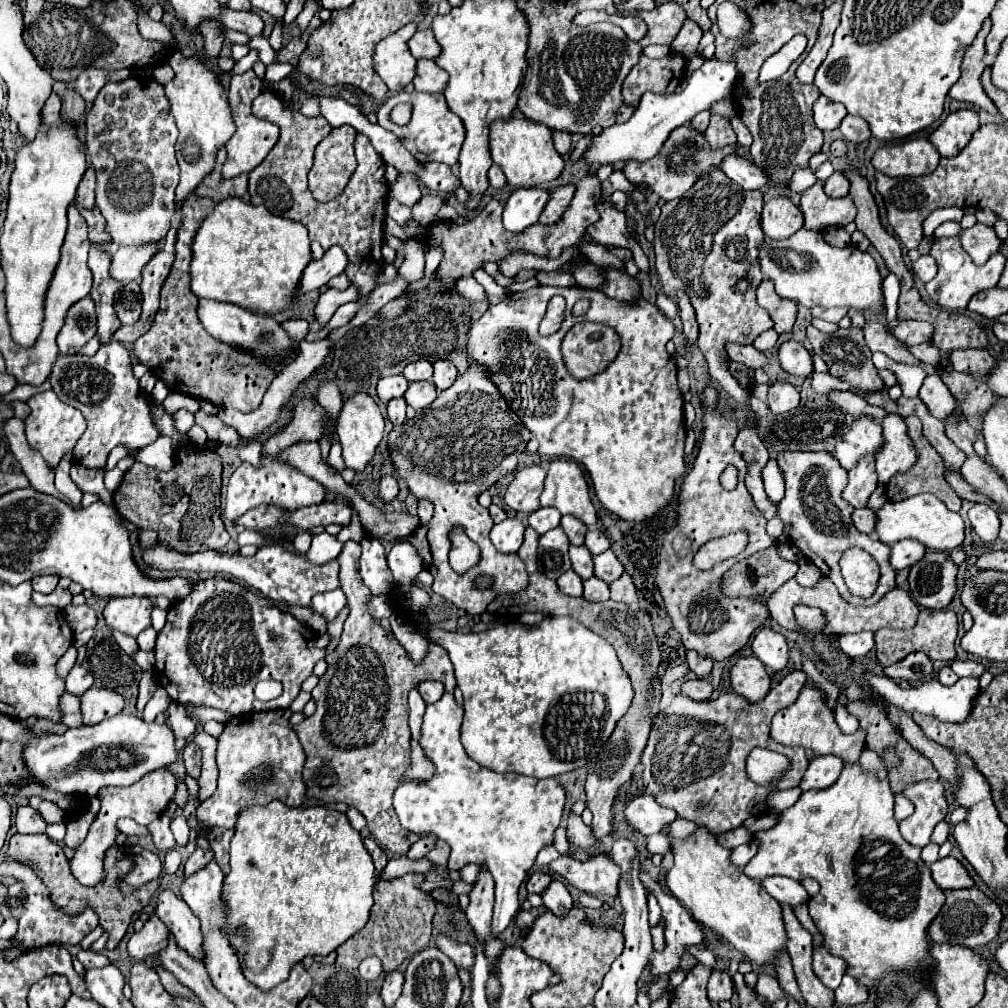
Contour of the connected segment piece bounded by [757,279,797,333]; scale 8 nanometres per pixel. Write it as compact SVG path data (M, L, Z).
M765 279L759 287L757 287L757 303L771 315L773 323L775 323L775 331L777 333L787 333L793 323L795 323L795 315L797 315L797 305L789 299L781 299L775 293L773 281Z

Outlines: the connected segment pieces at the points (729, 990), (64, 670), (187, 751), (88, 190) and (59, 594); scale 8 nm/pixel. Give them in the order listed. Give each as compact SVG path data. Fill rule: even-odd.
M715 969L711 973L707 993L709 993L709 999L715 1001L715 1003L723 1001L723 999L731 999L731 995L733 995L733 979L731 979L731 975L727 971Z
M71 645L67 652L58 660L56 664L57 674L61 678L66 678L77 659L77 649Z
M187 743L181 757L183 757L183 763L185 763L187 775L191 775L193 779L199 779L199 773L201 773L201 749L197 745L193 745L193 743Z
M89 165L85 175L83 175L83 179L81 179L81 183L79 183L79 187L77 187L77 203L81 207L85 207L85 209L95 207L93 189L95 189L95 169Z
M57 587L53 593L49 595L43 595L43 593L33 593L33 603L37 605L53 605L53 607L59 607L59 609L65 609L69 603L71 603L71 593L63 587Z

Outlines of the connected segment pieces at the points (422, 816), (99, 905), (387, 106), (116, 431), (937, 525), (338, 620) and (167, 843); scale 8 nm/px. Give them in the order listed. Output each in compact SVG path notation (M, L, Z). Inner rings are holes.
M445 693L437 703L427 705L421 747L437 771L423 785L403 783L393 795L393 807L407 831L415 835L435 833L449 843L449 869L459 869L465 863L489 865L497 893L491 931L499 935L519 911L517 891L533 867L539 849L553 841L553 831L563 815L565 789L557 779L535 779L481 767L463 749L461 723L463 709L455 703L453 695Z
M15 833L9 841L9 849L7 849L7 859L13 859L13 861L19 861L19 863L25 863L33 869L33 873L45 883L45 887L49 889L51 893L51 901L69 911L71 915L75 915L77 911L85 909L85 907L91 907L97 915L99 915L99 925L109 933L109 939L107 941L107 949L115 949L117 943L123 939L123 935L127 933L127 927L131 925L131 919L137 911L141 911L149 901L151 897L155 895L155 891L159 889L159 883L157 881L151 881L151 883L145 883L141 889L133 891L131 895L121 895L119 889L115 887L117 879L121 875L127 873L129 869L129 863L125 859L121 859L121 853L117 851L117 845L113 845L107 853L107 865L105 865L105 879L97 885L97 887L81 887L81 883L77 883L73 879L73 873L69 871L69 861L63 853L63 847L57 845L55 841L51 841L47 837L47 833L37 833L37 835L21 835L21 833Z
M397 93L393 97L389 97L377 111L379 117L379 125L391 133L395 133L399 137L399 141L405 145L405 149L411 151L411 155L419 161L439 161L439 163L447 163L447 165L455 165L463 139L465 139L465 127L461 123L461 119L457 115L453 115L453 111L449 111L445 97L441 93ZM409 101L413 105L413 113L411 113L411 121L409 125L395 125L391 123L389 115L393 111L395 105Z
M103 343L93 357L79 353L59 355L53 363L49 383L63 403L79 409L87 419L87 431L73 449L75 461L83 467L103 469L109 451L119 443L127 443L131 451L139 451L157 441L159 433L149 415L147 397L141 395L139 383L131 373L129 351L121 343Z
M921 493L903 501L887 501L877 511L877 535L883 543L893 545L901 539L913 537L921 541L927 549L935 551L947 551L951 553L955 547L959 547L965 539L965 523L959 513L949 511L933 493Z
M345 606L341 610L339 615L335 618L335 620L328 624L327 631L328 634L330 634L330 643L326 648L328 653L332 653L337 647L342 633L343 624L348 614L349 614L349 607Z
M161 815L159 819L155 819L151 825L149 825L149 833L153 837L153 843L155 843L155 849L157 851L169 851L175 847L175 839L173 839L173 833L169 829L169 823L171 823L171 817L169 815Z

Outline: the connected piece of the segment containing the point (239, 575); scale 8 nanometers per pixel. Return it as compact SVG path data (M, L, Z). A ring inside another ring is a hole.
M157 545L155 549L143 551L143 557L149 565L159 567L159 569L185 569L185 571L211 571L211 573L225 573L229 577L235 577L239 581L245 581L247 585L251 585L253 589L257 589L259 593L263 593L263 597L271 599L273 603L277 603L279 607L309 607L311 597L323 591L331 591L333 587L339 587L339 579L337 579L337 561L331 561L327 565L315 567L309 563L303 563L305 569L295 573L295 559L303 559L303 557L295 557L289 551L285 551L279 545L267 545L261 547L253 557L243 557L241 553L219 553L219 551L205 551L205 553L193 553L193 555L181 555L165 545Z

